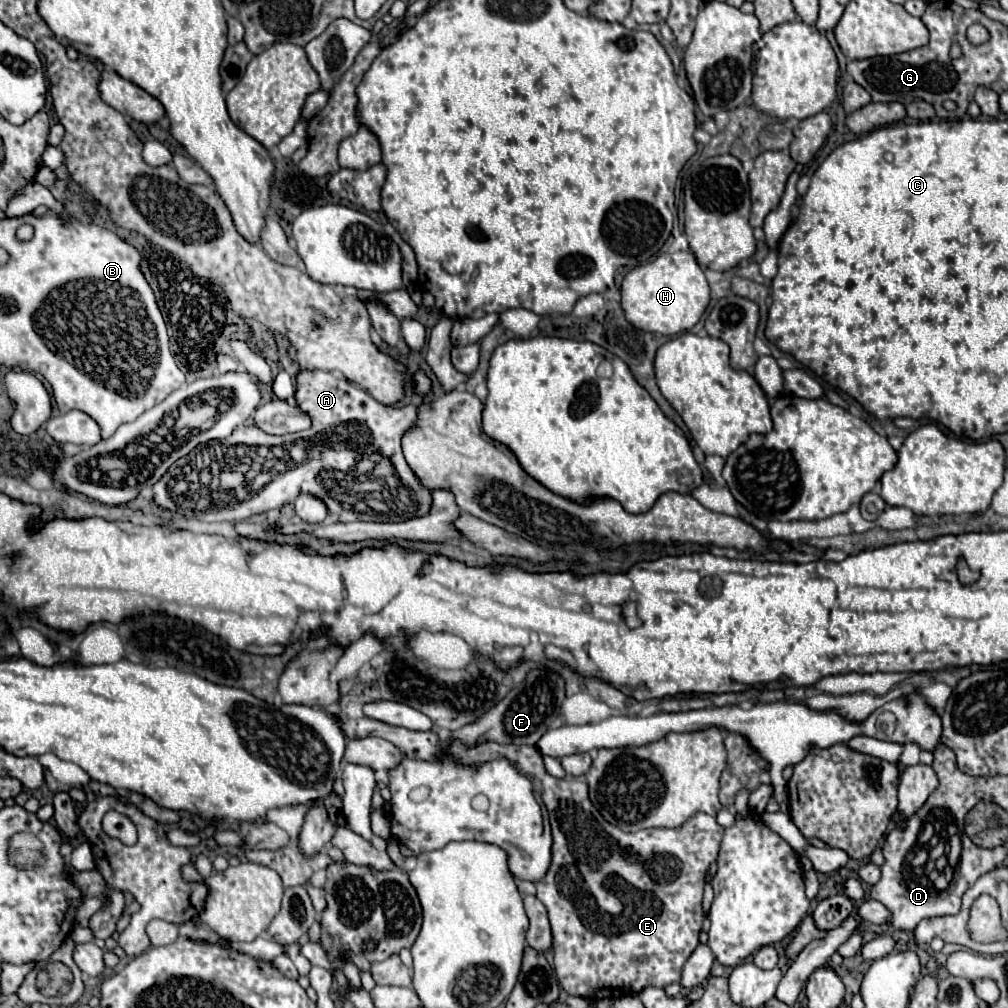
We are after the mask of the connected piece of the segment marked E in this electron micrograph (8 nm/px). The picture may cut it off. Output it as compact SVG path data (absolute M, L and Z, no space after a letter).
M341 717L341 725L345 731L346 745L351 739L361 737L381 737L393 743L405 757L423 759L423 761L447 761L453 759L463 765L479 767L493 759L509 759L521 775L525 775L535 791L541 795L541 801L547 807L547 815L553 831L553 847L551 847L551 867L543 879L535 883L537 899L547 907L549 923L553 931L553 965L559 979L559 985L567 995L577 995L587 1001L599 999L615 999L629 993L641 993L645 987L667 987L671 983L681 981L681 969L689 955L699 945L699 931L703 923L703 885L705 873L709 865L717 859L723 827L715 821L715 817L697 813L689 817L681 827L667 829L641 829L635 833L625 833L619 827L613 827L603 815L593 807L587 783L583 779L575 779L565 775L557 779L545 771L543 757L537 747L529 745L501 745L493 741L485 741L469 747L467 743L453 739L447 747L443 747L443 739L435 731L411 731L403 727L393 727L375 719L349 719Z

